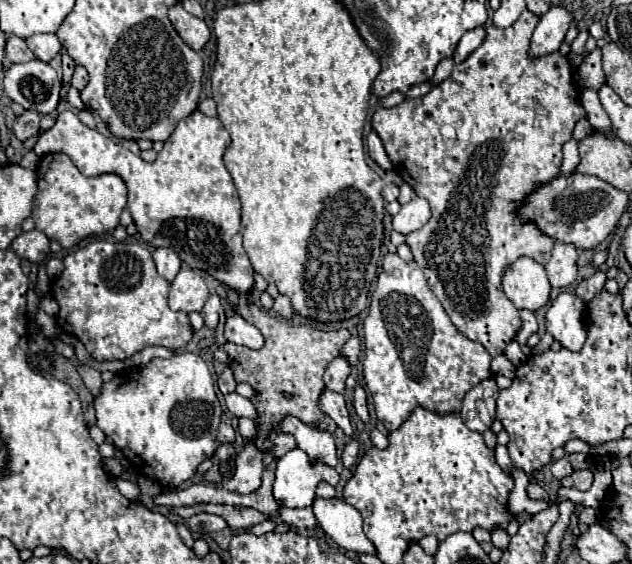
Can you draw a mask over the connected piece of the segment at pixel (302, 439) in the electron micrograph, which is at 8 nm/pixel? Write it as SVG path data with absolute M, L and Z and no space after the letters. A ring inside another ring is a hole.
M285 417L279 425L279 431L291 433L297 439L297 447L303 449L311 457L311 461L321 461L330 467L337 465L337 448L331 433L309 427L295 417Z

